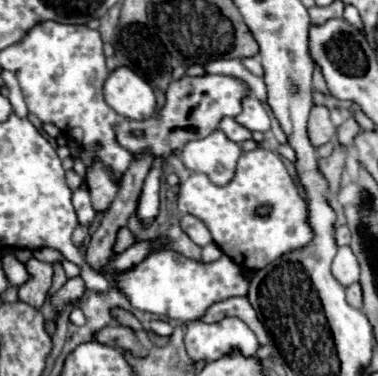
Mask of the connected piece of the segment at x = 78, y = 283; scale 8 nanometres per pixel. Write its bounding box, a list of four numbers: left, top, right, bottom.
[50,276,84,312]

